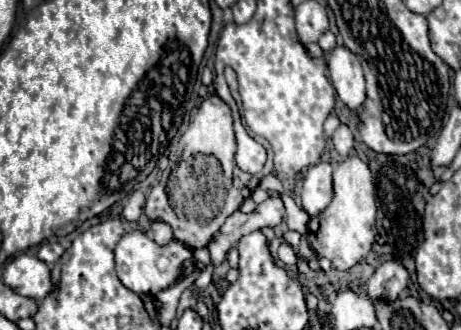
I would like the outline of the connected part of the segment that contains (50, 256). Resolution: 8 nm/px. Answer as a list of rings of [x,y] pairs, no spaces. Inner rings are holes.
[[[51,241],[43,243],[43,245],[39,247],[39,253],[37,253],[37,257],[39,257],[41,261],[45,261],[47,265],[55,263],[61,255],[63,255],[63,247],[61,247],[59,243],[51,243]]]

